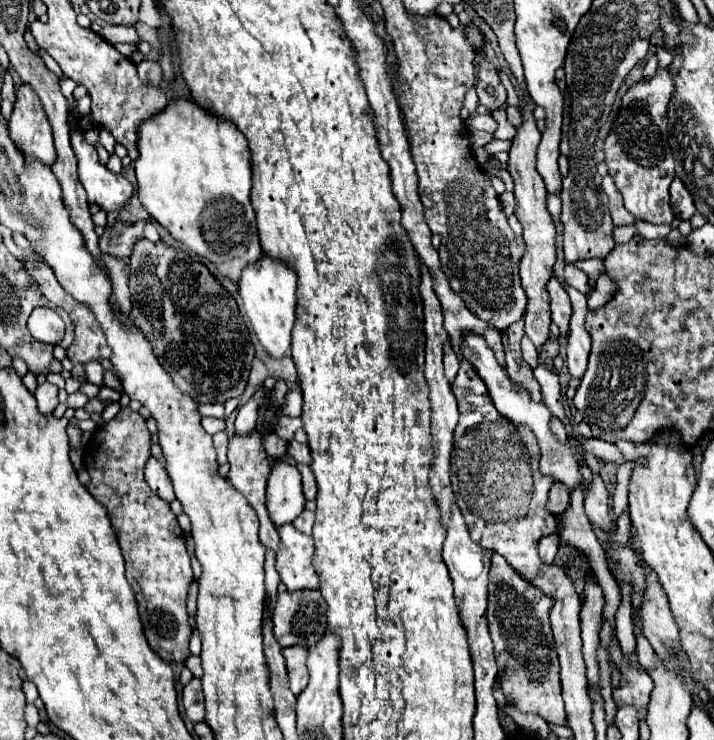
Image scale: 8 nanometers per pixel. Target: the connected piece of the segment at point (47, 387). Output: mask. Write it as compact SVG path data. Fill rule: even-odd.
M50 382L38 384L34 396L38 400L38 410L42 414L50 414L58 406L58 388L54 384L50 384Z

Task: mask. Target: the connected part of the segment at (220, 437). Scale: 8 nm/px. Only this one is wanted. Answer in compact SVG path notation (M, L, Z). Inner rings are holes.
M224 432L214 434L214 446L218 452L218 464L226 464L226 448L228 448L228 436Z

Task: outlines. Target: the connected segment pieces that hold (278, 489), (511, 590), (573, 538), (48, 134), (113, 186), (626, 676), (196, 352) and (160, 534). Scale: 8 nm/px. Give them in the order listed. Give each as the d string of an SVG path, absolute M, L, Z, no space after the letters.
M286 462L276 464L268 478L266 490L266 508L276 528L294 522L296 516L300 516L300 512L304 510L304 502L306 500L302 494L302 480L298 468Z
M492 554L488 622L490 622L490 634L494 640L494 652L498 660L498 682L504 690L504 696L510 696L514 700L514 708L520 712L534 712L550 724L566 724L564 700L560 692L560 664L554 650L554 638L552 638L550 618L548 618L550 608L552 608L552 600L546 594L530 586L500 554Z
M576 486L576 490L572 490L572 496L576 496L576 498L572 498L572 506L568 508L568 512L564 514L564 516L558 516L562 522L562 530L560 530L560 540L562 542L570 542L570 544L574 544L576 548L580 548L580 550L584 550L584 554L590 558L590 568L592 568L592 572L594 572L594 576L596 576L596 580L600 582L600 588L604 590L604 596L606 596L606 606L604 606L604 622L602 622L602 632L600 632L600 642L604 644L604 646L608 646L608 642L612 640L612 628L614 628L614 612L616 612L616 608L618 608L618 604L620 604L620 592L618 592L618 584L616 584L616 580L614 580L614 576L612 576L612 572L608 570L608 564L606 564L606 554L604 554L604 550L602 550L602 546L600 546L600 542L596 540L596 536L594 536L594 532L592 532L592 526L590 526L590 520L588 520L588 516L584 514L584 490L582 490L582 486Z
M20 84L16 88L16 102L8 126L12 140L22 148L28 160L40 160L46 166L54 164L56 150L52 128L40 98L28 84Z
M72 108L72 132L70 142L78 158L78 178L88 194L88 200L94 200L102 210L122 210L132 198L132 184L122 176L110 172L98 160L98 152L92 144L84 140L84 134L78 124L78 108Z
M614 640L608 646L608 650L610 650L610 660L620 670L620 684L612 692L614 702L618 708L626 704L634 706L638 710L638 718L642 720L646 716L646 704L650 700L650 690L654 688L654 682L648 676L648 672L638 664L636 654L624 656L618 640Z
M136 240L128 268L132 318L144 332L146 340L152 344L158 362L172 376L174 384L182 392L190 394L198 404L224 404L228 398L238 398L248 384L254 344L250 340L250 332L240 316L234 296L214 278L214 274L202 262L192 258L186 250L172 248L162 240Z
M128 406L122 408L116 414L116 418L112 418L110 422L102 424L100 428L92 432L82 454L84 466L92 478L88 492L108 510L112 526L118 534L120 548L126 560L126 578L136 594L138 614L140 614L148 644L164 662L184 662L190 656L188 642L192 634L188 624L188 614L186 614L186 592L192 582L192 568L190 568L190 558L184 546L182 528L178 526L178 520L174 512L170 510L170 504L164 502L160 496L156 496L144 480L142 470L148 458L150 458L150 432L146 428L144 418Z

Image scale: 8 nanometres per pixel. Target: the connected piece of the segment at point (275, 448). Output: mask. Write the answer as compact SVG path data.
M274 432L266 434L262 438L262 444L264 444L268 456L278 456L278 458L282 458L286 454L286 448L288 448L288 442L284 442L282 438L278 438Z

